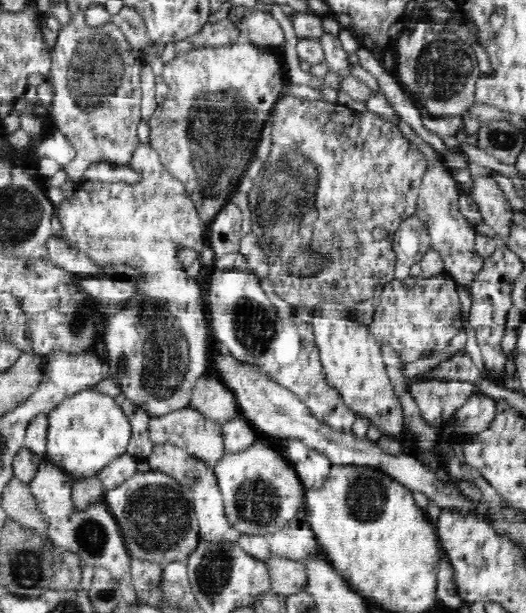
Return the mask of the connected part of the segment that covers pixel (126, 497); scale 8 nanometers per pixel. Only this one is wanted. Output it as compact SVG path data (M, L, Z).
M137 471L118 487L105 490L102 503L116 519L129 556L163 566L187 560L200 543L192 489L167 473Z

